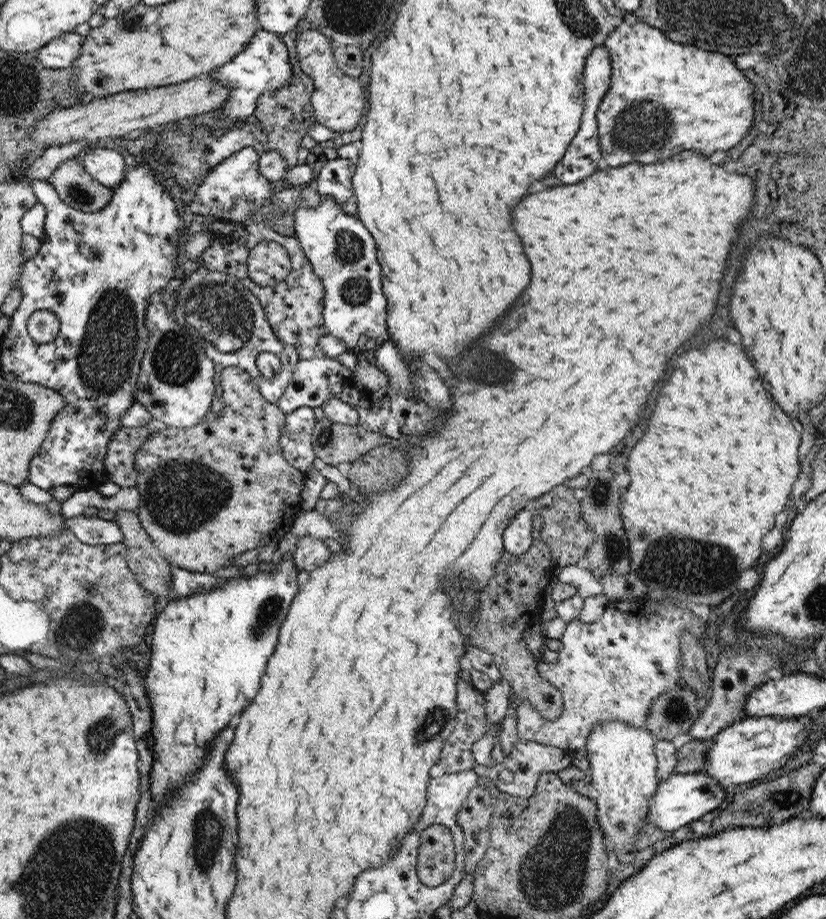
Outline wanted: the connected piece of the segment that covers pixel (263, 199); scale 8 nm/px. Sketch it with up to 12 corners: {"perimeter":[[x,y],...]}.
{"perimeter":[[242,148],[194,190],[192,214],[247,222],[268,202],[260,154]]}

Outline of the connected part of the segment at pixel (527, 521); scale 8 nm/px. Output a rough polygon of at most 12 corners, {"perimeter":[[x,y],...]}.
{"perimeter":[[530,506],[504,528],[503,543],[512,556],[533,544]]}

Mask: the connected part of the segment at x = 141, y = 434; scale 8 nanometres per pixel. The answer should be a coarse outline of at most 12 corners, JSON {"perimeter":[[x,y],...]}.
{"perimeter":[[117,428],[104,462],[107,480],[137,486],[134,459],[152,430]]}

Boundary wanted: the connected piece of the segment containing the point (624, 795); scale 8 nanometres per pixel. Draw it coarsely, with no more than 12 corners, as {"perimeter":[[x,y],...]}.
{"perimeter":[[618,720],[586,743],[606,851],[629,859],[657,778],[656,738]]}

